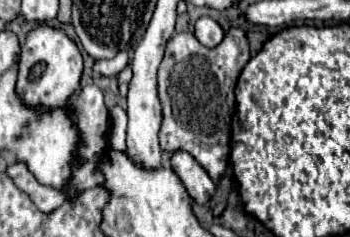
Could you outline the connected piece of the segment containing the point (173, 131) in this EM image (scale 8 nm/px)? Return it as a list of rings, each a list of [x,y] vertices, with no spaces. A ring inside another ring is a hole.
[[[233,27],[217,47],[201,45],[195,35],[173,35],[167,41],[165,57],[159,65],[159,99],[163,107],[163,123],[159,129],[161,149],[169,153],[187,151],[215,181],[227,171],[231,111],[235,109],[233,89],[249,57],[245,31]]]

